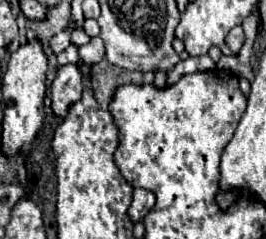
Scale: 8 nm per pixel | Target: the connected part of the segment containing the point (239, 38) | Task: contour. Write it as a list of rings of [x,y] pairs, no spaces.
[[[237,25],[237,27],[233,27],[233,29],[229,31],[225,43],[229,45],[229,49],[231,49],[233,53],[239,53],[239,49],[243,47],[243,39],[245,39],[245,33],[243,33],[241,25]]]

